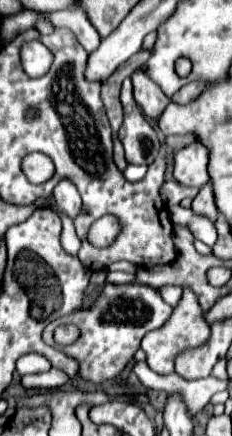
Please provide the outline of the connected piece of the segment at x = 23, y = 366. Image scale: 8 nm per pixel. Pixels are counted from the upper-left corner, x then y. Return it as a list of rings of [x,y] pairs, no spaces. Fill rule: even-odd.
[[[28,353],[28,355],[22,355],[16,363],[16,371],[20,375],[30,375],[30,373],[44,373],[48,371],[52,365],[50,361],[44,357],[44,355],[38,355],[38,353]]]

